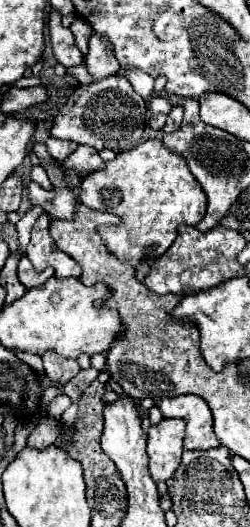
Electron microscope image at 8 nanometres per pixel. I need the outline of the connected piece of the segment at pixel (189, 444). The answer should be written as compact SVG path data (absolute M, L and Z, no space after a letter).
M194 394L164 398L158 402L158 408L164 418L184 418L186 420L186 436L184 448L186 450L208 450L222 446L212 430L210 422L210 408L202 398Z

